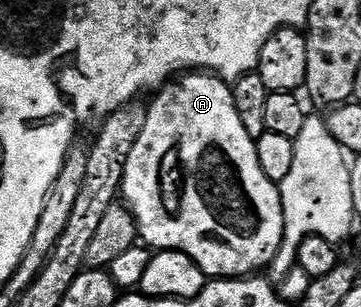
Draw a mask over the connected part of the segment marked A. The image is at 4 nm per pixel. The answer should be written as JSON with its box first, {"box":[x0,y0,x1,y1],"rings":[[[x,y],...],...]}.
{"box":[121,71,284,279],"rings":[[[190,71],[163,85],[161,89],[157,90],[155,97],[158,98],[154,102],[149,102],[144,131],[140,131],[140,139],[136,139],[136,143],[128,155],[128,163],[124,167],[124,179],[122,180],[121,196],[128,208],[134,212],[139,238],[154,251],[182,250],[205,271],[207,278],[210,279],[241,279],[265,270],[272,263],[276,251],[280,251],[280,243],[284,235],[282,194],[276,182],[268,179],[268,175],[264,175],[264,170],[260,168],[260,159],[256,159],[256,139],[252,135],[248,135],[240,115],[236,112],[233,88],[221,77],[209,71]]]}

